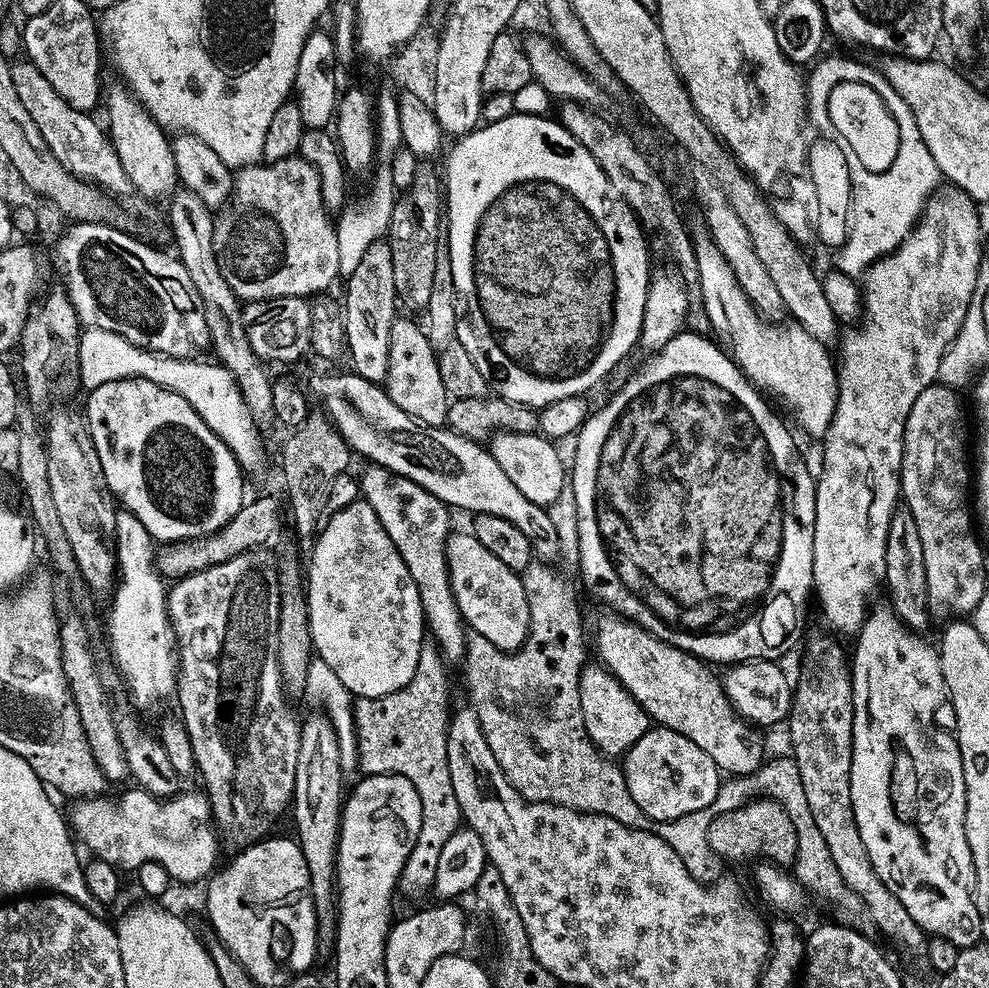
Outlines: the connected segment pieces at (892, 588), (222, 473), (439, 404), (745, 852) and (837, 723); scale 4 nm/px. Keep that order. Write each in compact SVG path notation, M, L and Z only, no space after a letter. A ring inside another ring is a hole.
M900 502L892 512L890 530L886 534L886 570L883 587L888 588L887 603L896 616L913 632L923 633L928 624L928 583L926 582L926 558L922 554L922 534L918 534L918 522L910 506Z
M115 380L91 389L88 395L86 419L88 432L102 462L102 474L115 503L146 528L156 542L197 540L217 532L245 503L244 479L240 463L231 450L220 441L218 434L202 422L190 402L149 380Z
M398 318L390 326L390 366L386 391L389 398L429 428L439 428L448 419L450 397L446 386L442 386L442 374L438 374L438 352L432 348L427 331L412 320Z
M757 798L747 800L726 814L718 814L710 822L710 850L718 858L740 860L743 856L760 855L765 861L781 866L792 866L798 854L798 834L787 810L776 800Z
M820 640L816 650L808 660L808 669L804 672L804 681L798 684L792 698L792 710L788 714L786 727L788 736L792 739L790 755L798 766L802 778L802 790L806 790L806 802L810 802L810 814L814 814L814 822L826 838L826 846L830 849L830 856L842 874L842 882L858 894L864 903L866 916L869 916L890 939L901 944L908 952L923 953L926 948L926 933L920 929L918 922L910 918L906 906L896 897L896 893L878 878L874 870L874 862L870 862L870 854L866 854L866 846L862 842L862 834L858 834L858 822L854 818L854 806L850 798L850 766L852 765L852 735L854 734L854 706L852 705L852 669L849 657L838 645L828 645Z

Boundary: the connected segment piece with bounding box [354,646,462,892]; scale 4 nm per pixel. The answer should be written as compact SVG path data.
M426 646L420 651L414 678L402 690L378 698L361 696L354 704L359 771L373 776L392 774L406 778L418 790L418 798L422 798L422 830L418 830L418 842L400 872L399 887L408 892L420 892L435 885L442 846L446 846L450 834L462 827L458 798L454 798L450 766L446 762L450 707L444 667L439 651Z

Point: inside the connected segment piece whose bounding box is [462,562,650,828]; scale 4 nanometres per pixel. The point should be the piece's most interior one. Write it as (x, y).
(528, 703)

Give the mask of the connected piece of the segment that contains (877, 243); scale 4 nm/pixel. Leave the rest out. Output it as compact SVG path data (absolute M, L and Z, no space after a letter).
M906 142L899 147L899 153L893 160L888 160L885 172L877 170L857 170L850 176L851 195L854 197L854 208L862 215L868 216L868 228L860 228L847 237L846 251L848 256L840 260L839 271L849 278L859 277L888 253L896 251L906 239L903 232L904 212L912 216L921 211L930 193L941 183L942 177L930 150L919 142Z

